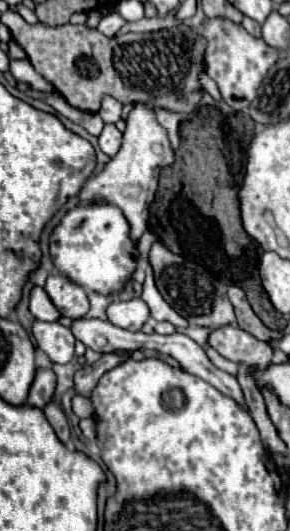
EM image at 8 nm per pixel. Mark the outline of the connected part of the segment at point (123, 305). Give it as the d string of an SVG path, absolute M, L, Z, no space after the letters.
M130 299L130 301L112 301L106 309L108 319L112 319L112 325L128 331L140 331L146 319L150 317L150 309L142 299Z

